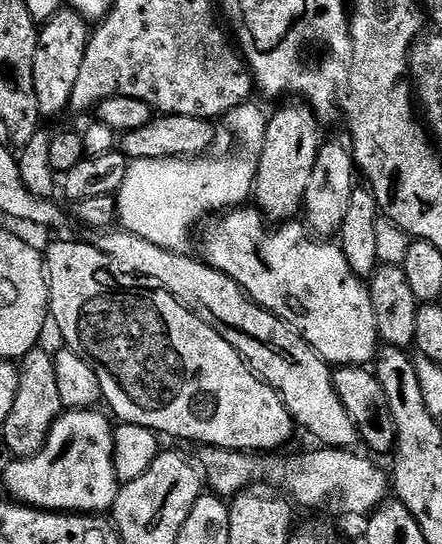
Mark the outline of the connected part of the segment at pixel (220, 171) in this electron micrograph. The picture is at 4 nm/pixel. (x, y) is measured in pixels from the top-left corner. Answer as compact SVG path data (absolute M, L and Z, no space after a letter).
M239 105L227 116L227 122L233 125L233 134L237 137L237 154L221 154L218 158L198 156L130 161L127 176L123 176L121 189L115 195L120 229L143 236L143 240L151 240L151 244L159 244L159 248L185 252L190 249L189 237L195 234L193 225L196 227L214 212L224 212L248 203L267 121L267 114L253 105Z

